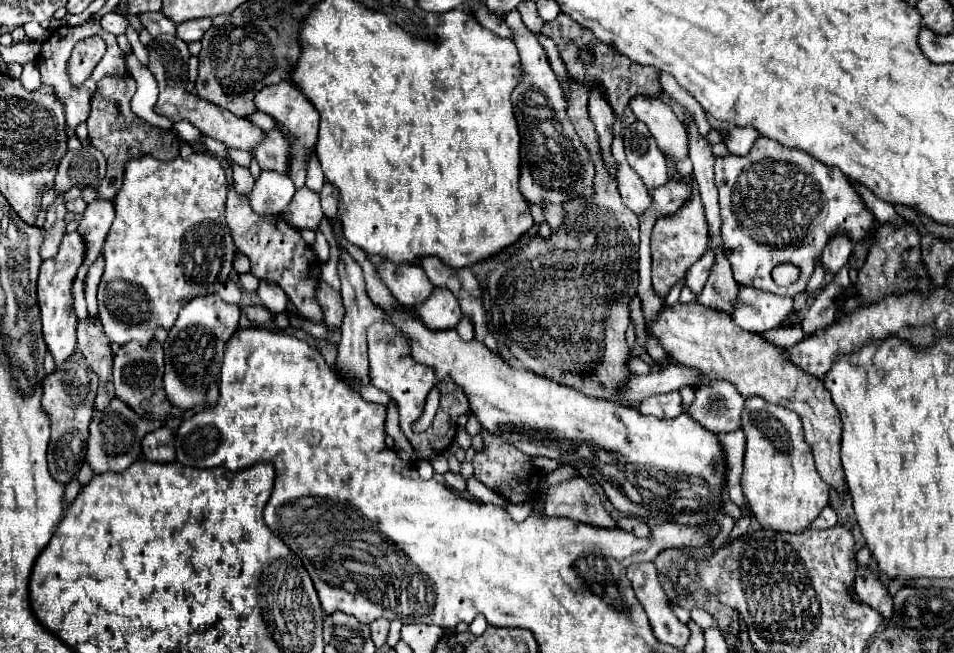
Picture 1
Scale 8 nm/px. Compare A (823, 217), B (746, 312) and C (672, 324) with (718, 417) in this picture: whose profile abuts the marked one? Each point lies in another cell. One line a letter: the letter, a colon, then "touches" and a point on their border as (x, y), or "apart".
A: apart
B: apart
C: touches (729, 382)

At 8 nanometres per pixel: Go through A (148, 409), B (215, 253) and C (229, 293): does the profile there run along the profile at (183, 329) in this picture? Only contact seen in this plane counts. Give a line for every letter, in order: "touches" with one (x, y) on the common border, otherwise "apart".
A: touches (166, 396)
B: touches (186, 304)
C: touches (224, 300)

